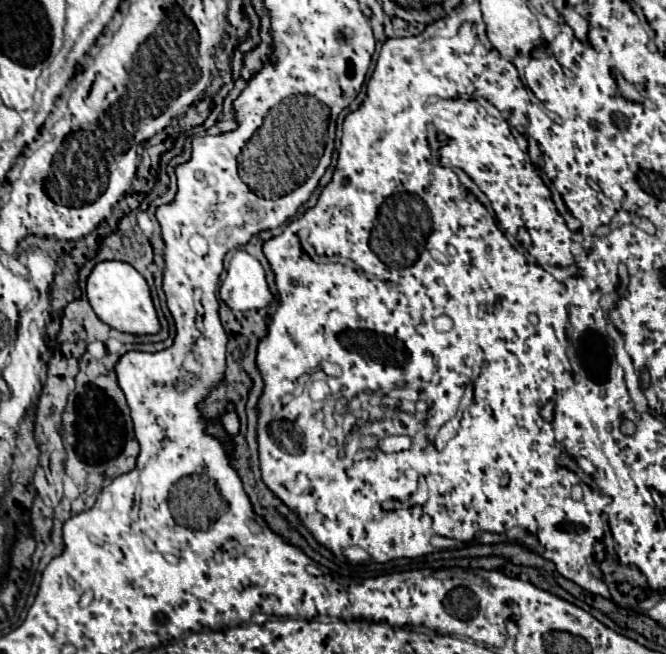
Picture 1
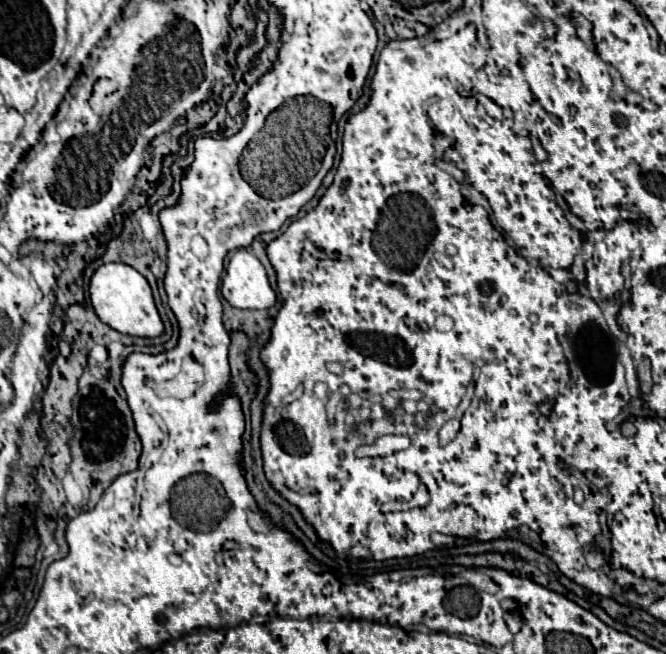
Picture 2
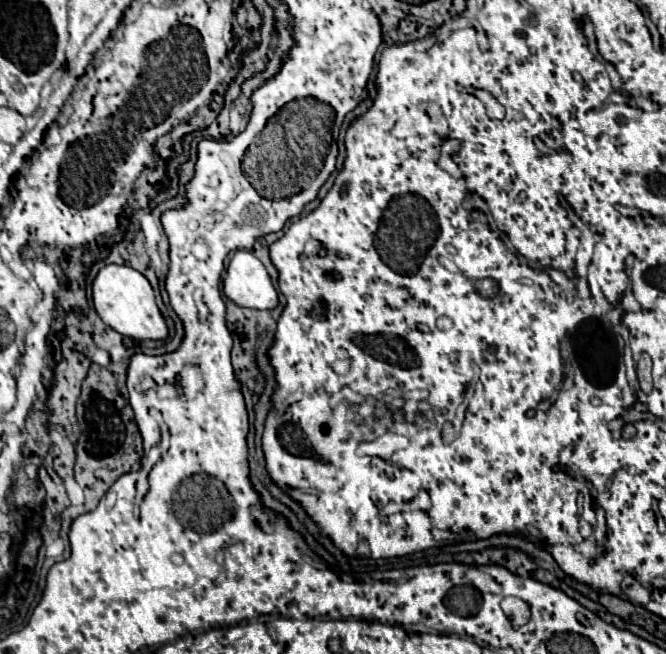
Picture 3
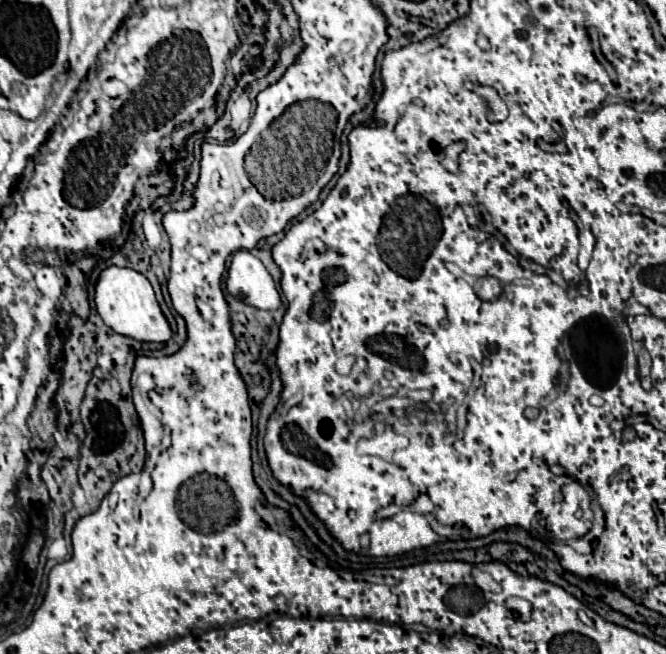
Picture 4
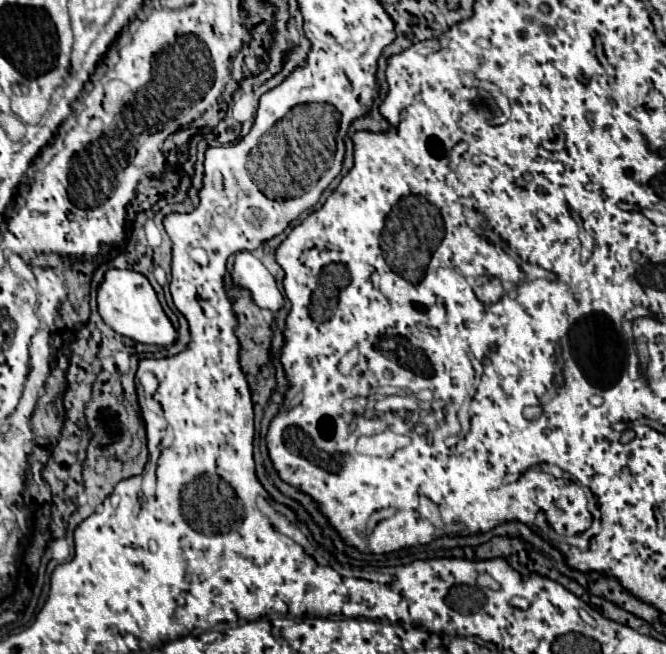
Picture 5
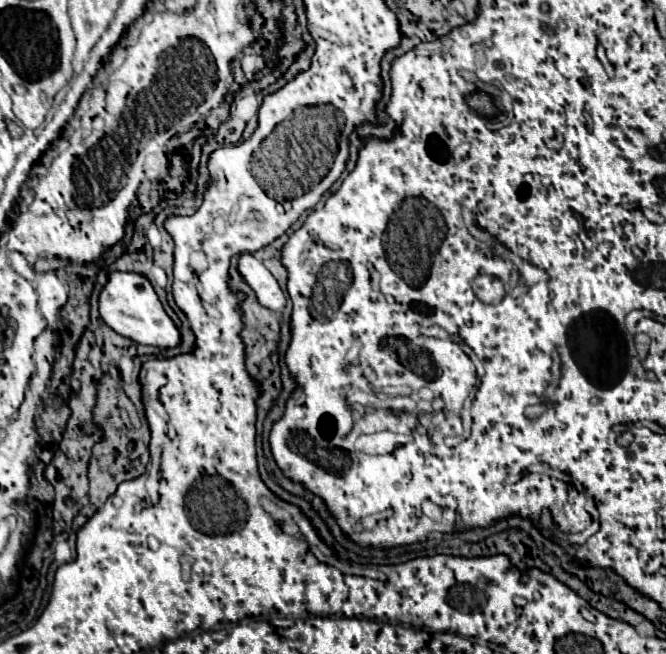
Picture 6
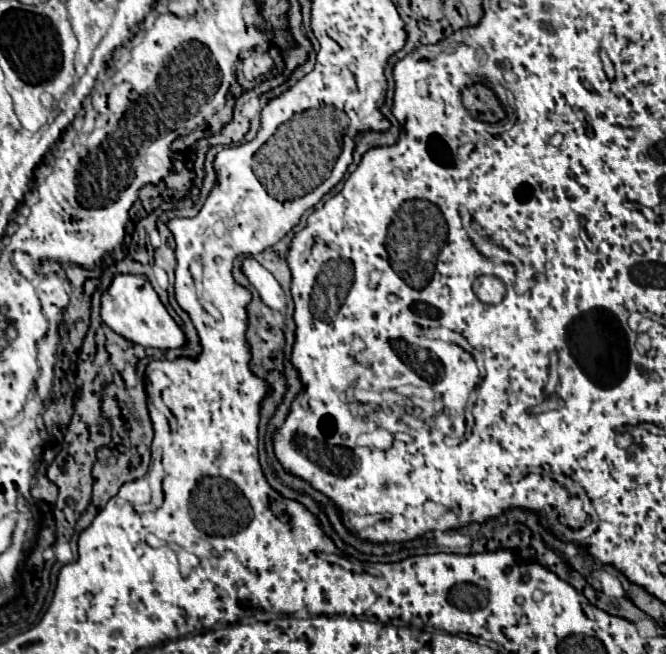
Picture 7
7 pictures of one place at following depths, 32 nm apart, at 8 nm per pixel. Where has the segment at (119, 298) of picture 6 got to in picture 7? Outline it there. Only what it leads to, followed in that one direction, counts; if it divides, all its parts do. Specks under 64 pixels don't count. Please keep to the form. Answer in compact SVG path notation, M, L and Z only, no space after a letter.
M120 274L114 278L108 292L102 296L102 320L116 334L120 334L126 340L136 342L140 346L168 350L168 348L182 348L186 344L186 336L184 336L182 328L168 314L166 306L160 302L152 284L144 276Z

